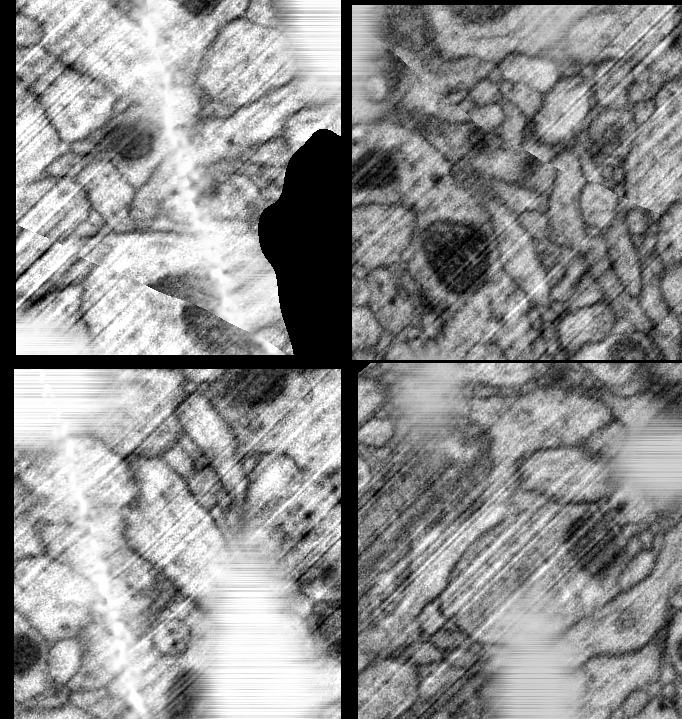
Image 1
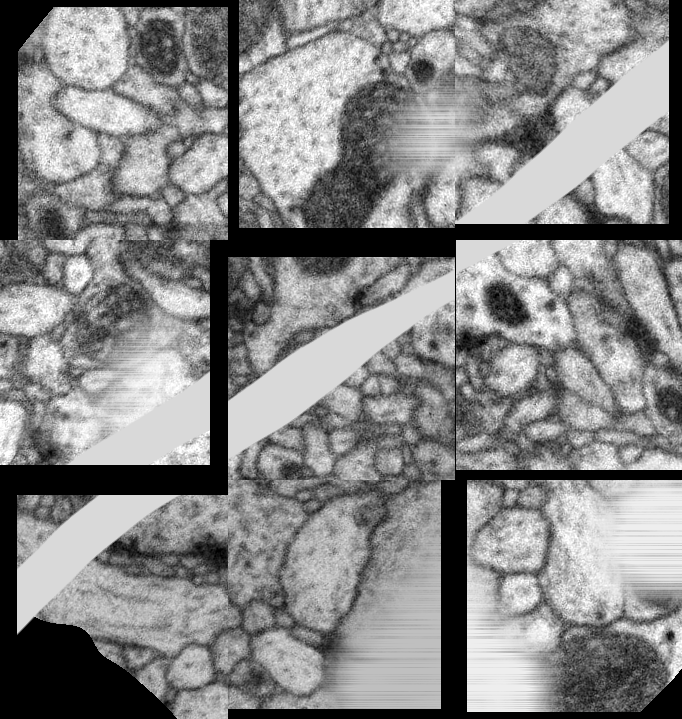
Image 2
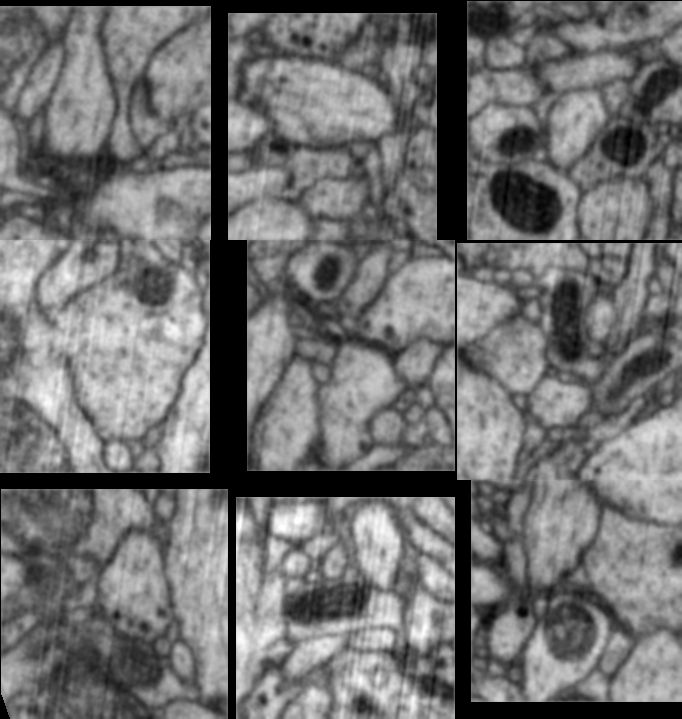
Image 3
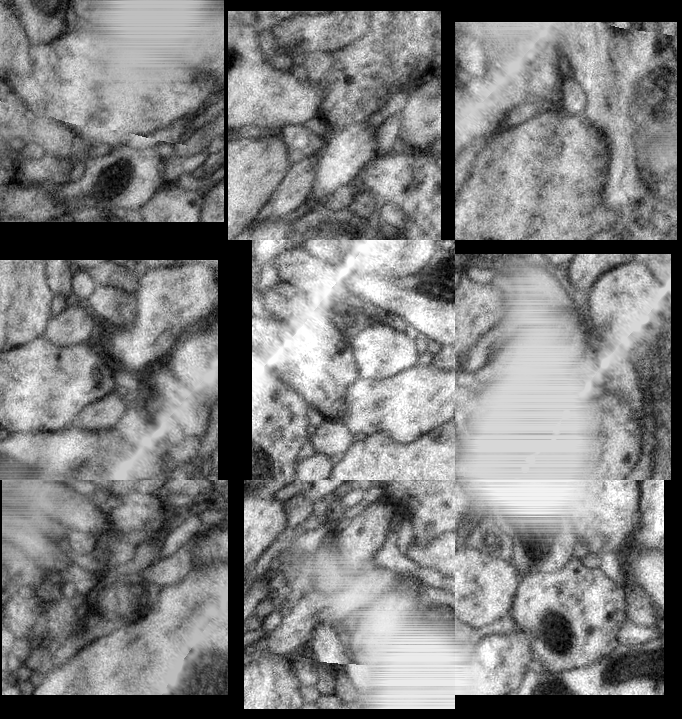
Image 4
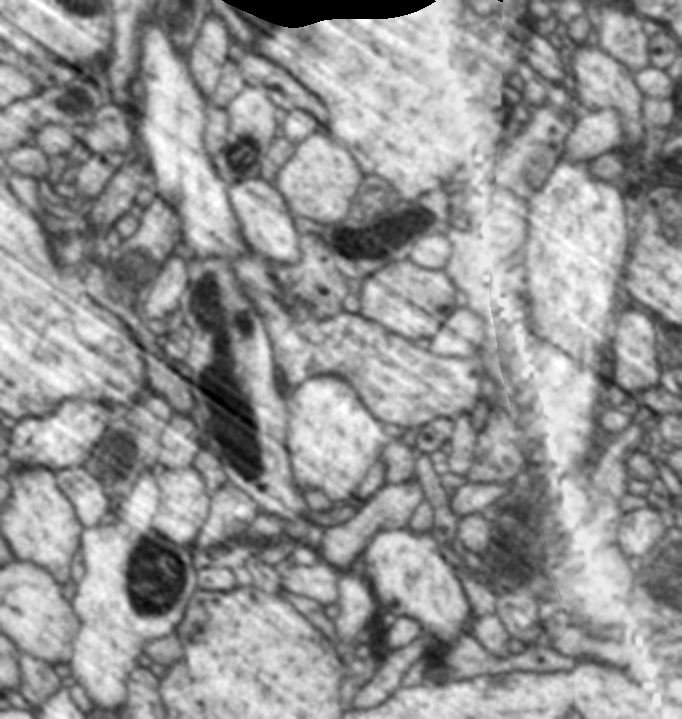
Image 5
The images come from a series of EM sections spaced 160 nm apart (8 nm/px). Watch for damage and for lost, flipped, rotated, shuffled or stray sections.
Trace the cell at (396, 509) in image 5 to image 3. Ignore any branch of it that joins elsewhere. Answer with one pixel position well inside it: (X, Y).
(385, 427)

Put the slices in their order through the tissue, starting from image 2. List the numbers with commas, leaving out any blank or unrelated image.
2, 1, 3, 4, 5

